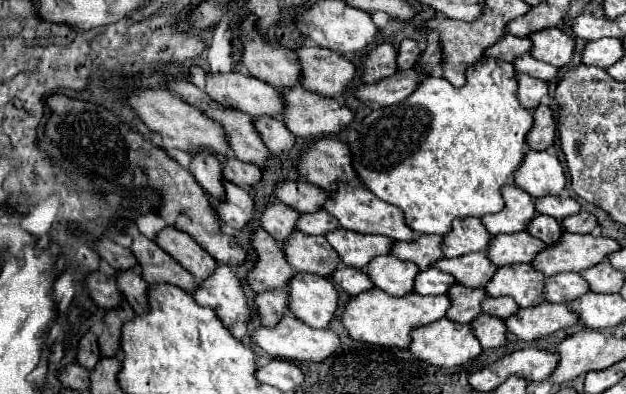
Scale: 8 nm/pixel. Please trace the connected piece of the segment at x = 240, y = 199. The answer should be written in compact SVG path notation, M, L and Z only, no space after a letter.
M224 180L224 190L228 192L228 200L220 200L214 204L214 210L218 218L222 218L232 228L242 228L252 212L254 212L254 200L248 194L248 190Z

